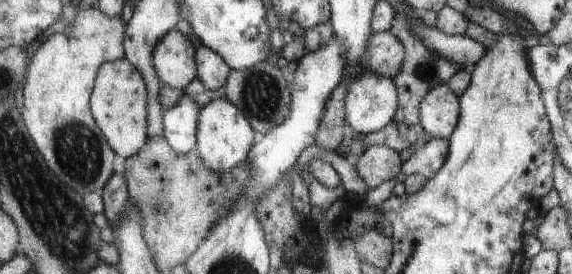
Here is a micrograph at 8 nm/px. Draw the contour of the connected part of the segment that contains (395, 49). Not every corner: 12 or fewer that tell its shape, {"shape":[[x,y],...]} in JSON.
{"shape":[[390,31],[373,33],[362,67],[393,79],[407,51]]}

